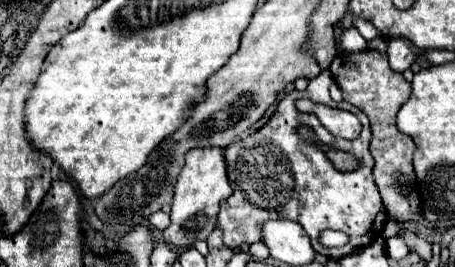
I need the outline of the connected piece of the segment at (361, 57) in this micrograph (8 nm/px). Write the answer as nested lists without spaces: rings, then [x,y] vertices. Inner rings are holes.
[[[376,50],[340,52],[330,64],[330,72],[336,84],[340,86],[344,100],[360,108],[370,118],[370,128],[372,128],[370,152],[374,156],[372,178],[380,190],[380,196],[388,214],[398,222],[418,222],[422,218],[424,204],[416,182],[416,172],[412,166],[416,144],[410,136],[402,134],[396,128],[396,114],[412,94],[410,82],[406,82],[402,74],[390,68],[386,54]]]

